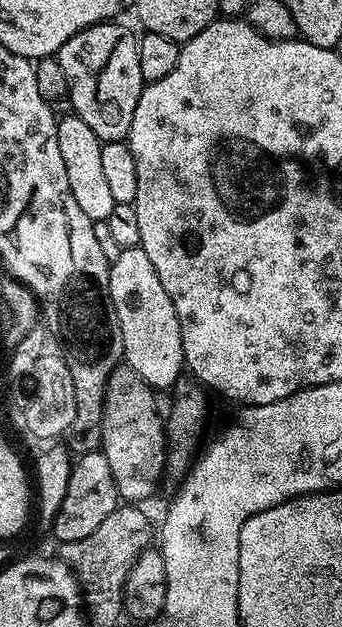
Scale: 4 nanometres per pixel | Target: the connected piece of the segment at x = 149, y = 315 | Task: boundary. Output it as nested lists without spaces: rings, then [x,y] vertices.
[[[139,246],[136,248],[121,249],[119,257],[110,266],[110,301],[116,314],[116,322],[120,326],[122,339],[122,355],[125,367],[136,370],[144,382],[155,390],[161,388],[173,389],[179,383],[184,372],[184,350],[180,338],[180,318],[176,318],[176,306],[172,306],[172,298],[168,298],[164,285],[156,274],[148,254]]]

